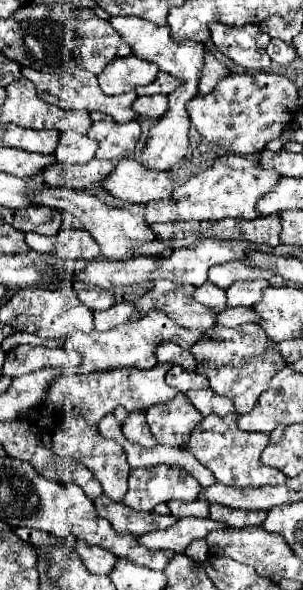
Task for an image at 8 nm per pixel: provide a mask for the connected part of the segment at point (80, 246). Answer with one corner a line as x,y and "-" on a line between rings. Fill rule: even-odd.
77,228
59,232
53,236
41,236
35,232
27,232
25,242
29,244
29,248
37,252
57,254
63,260
77,260
77,258
91,260
101,254
99,244
93,240
93,236
89,236
87,230
77,230

